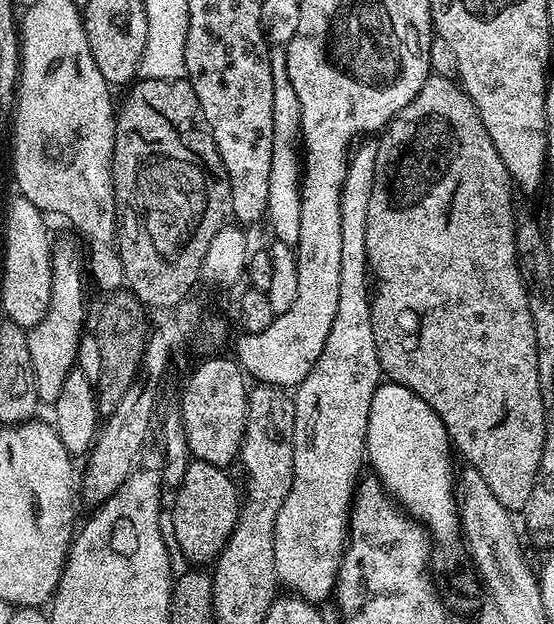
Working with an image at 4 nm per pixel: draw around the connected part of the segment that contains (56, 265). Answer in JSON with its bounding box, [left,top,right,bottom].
[28,239,86,405]

